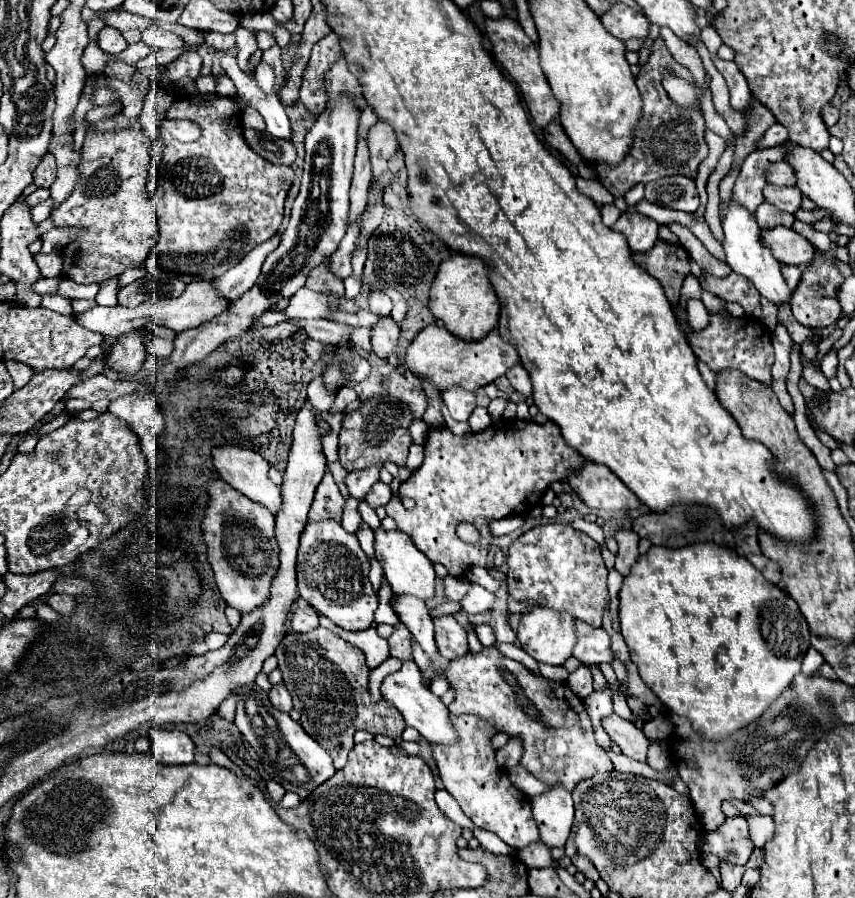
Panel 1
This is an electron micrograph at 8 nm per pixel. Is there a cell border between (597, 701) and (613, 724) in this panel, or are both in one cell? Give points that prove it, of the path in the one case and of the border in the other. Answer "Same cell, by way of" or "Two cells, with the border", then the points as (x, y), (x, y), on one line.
Two cells, with the border (604, 733), (602, 730), (601, 721), (605, 717), (607, 717), (607, 715), (612, 715), (614, 713)

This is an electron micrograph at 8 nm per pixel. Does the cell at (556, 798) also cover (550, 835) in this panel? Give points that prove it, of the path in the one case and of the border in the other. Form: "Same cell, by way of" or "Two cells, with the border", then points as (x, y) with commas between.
Same cell, by way of (557, 836)

